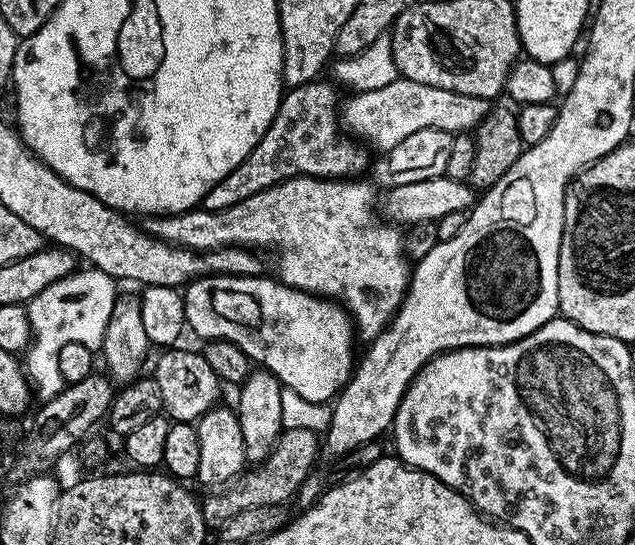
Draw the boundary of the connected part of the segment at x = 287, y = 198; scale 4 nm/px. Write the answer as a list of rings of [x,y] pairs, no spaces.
[[[294,175],[260,193],[252,193],[252,197],[240,201],[240,205],[219,212],[195,209],[181,211],[178,215],[150,217],[145,220],[144,229],[155,239],[163,239],[173,247],[187,247],[190,251],[267,247],[278,254],[276,275],[281,282],[310,295],[337,301],[349,312],[357,334],[369,341],[376,338],[398,312],[410,286],[412,267],[408,262],[403,232],[398,232],[401,230],[395,224],[380,217],[380,195],[374,192],[372,184],[362,182],[366,181],[358,177],[317,179],[314,175]]]

